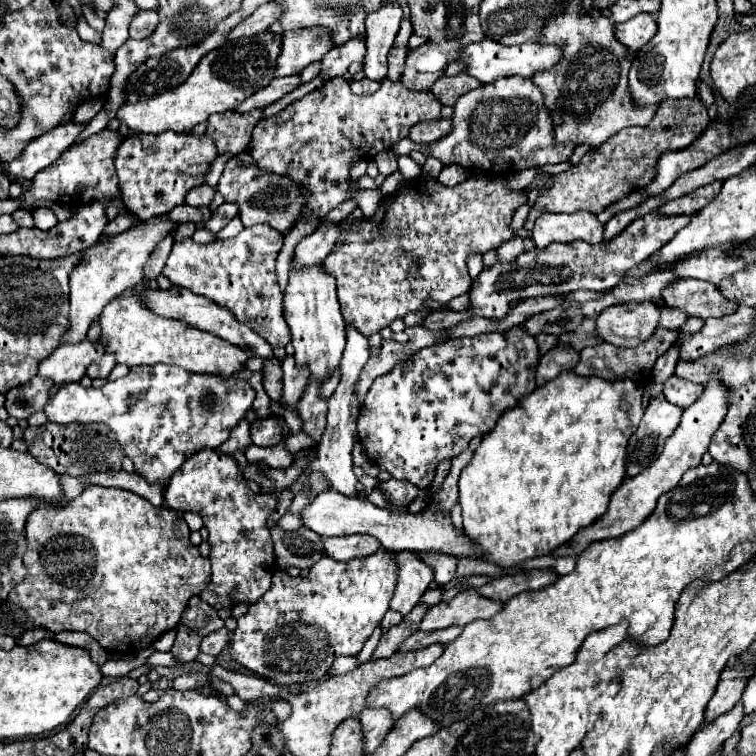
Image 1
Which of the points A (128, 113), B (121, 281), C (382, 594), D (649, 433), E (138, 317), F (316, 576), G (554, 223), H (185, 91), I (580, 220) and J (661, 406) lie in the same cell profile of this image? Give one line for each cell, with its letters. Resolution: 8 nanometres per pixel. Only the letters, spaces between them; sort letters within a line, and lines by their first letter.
A H
B
C F
D J
E
G I

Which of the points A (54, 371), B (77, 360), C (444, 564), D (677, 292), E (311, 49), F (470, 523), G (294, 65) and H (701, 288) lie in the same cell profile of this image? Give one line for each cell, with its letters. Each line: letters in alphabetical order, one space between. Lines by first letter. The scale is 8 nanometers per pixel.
A B
C
D H
E G
F

